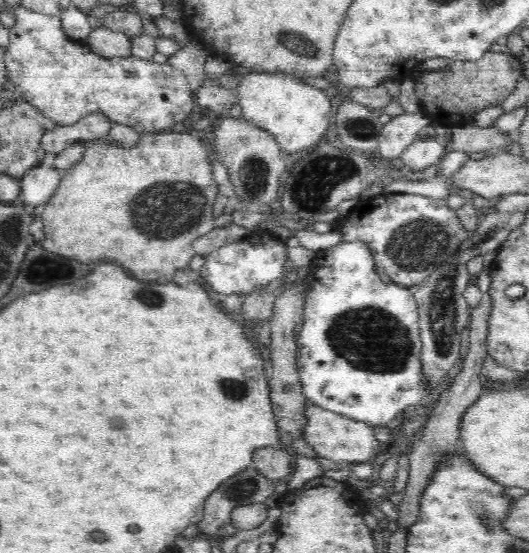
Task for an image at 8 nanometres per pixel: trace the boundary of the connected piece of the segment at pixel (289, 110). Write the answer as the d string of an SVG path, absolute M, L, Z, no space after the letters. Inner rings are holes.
M251 71L243 75L238 83L237 92L242 117L274 135L280 150L282 150L287 159L288 153L312 147L314 143L319 144L320 138L325 134L328 125L330 125L330 99L324 95L324 91L313 88L298 78L288 77L279 73Z

